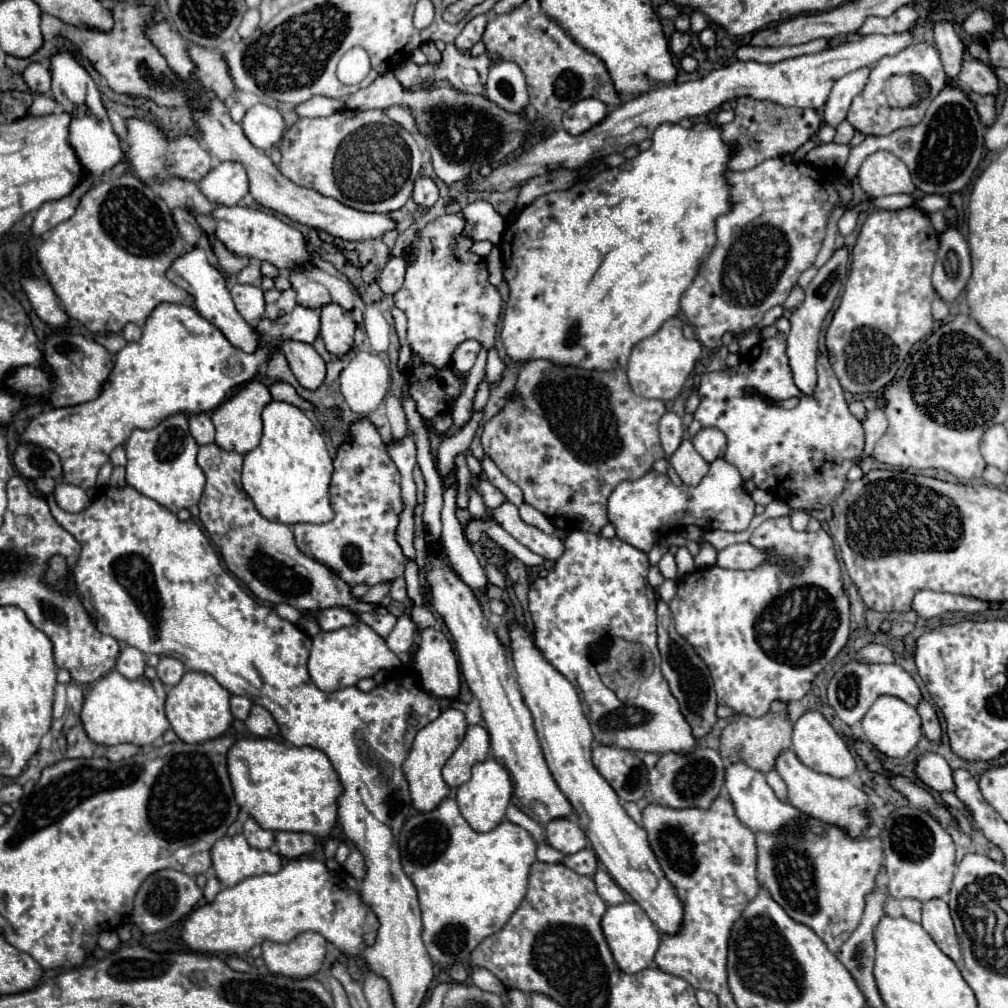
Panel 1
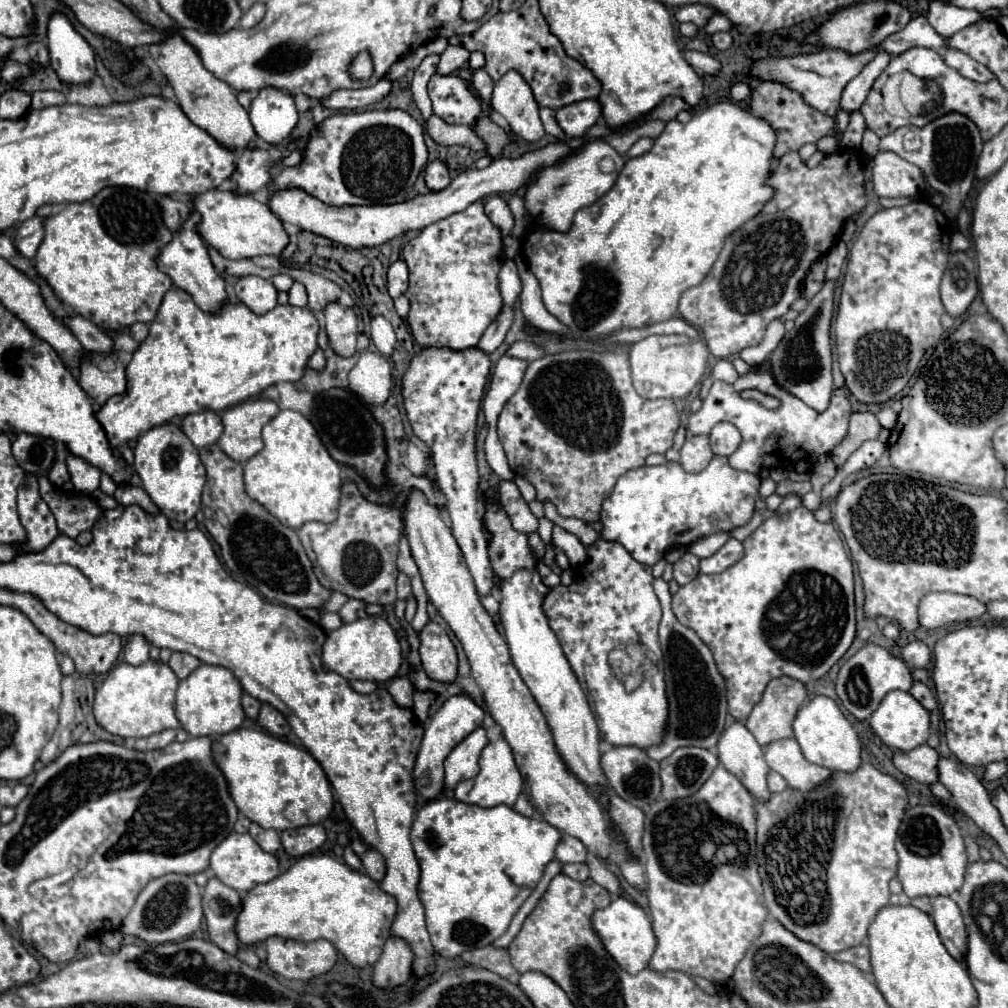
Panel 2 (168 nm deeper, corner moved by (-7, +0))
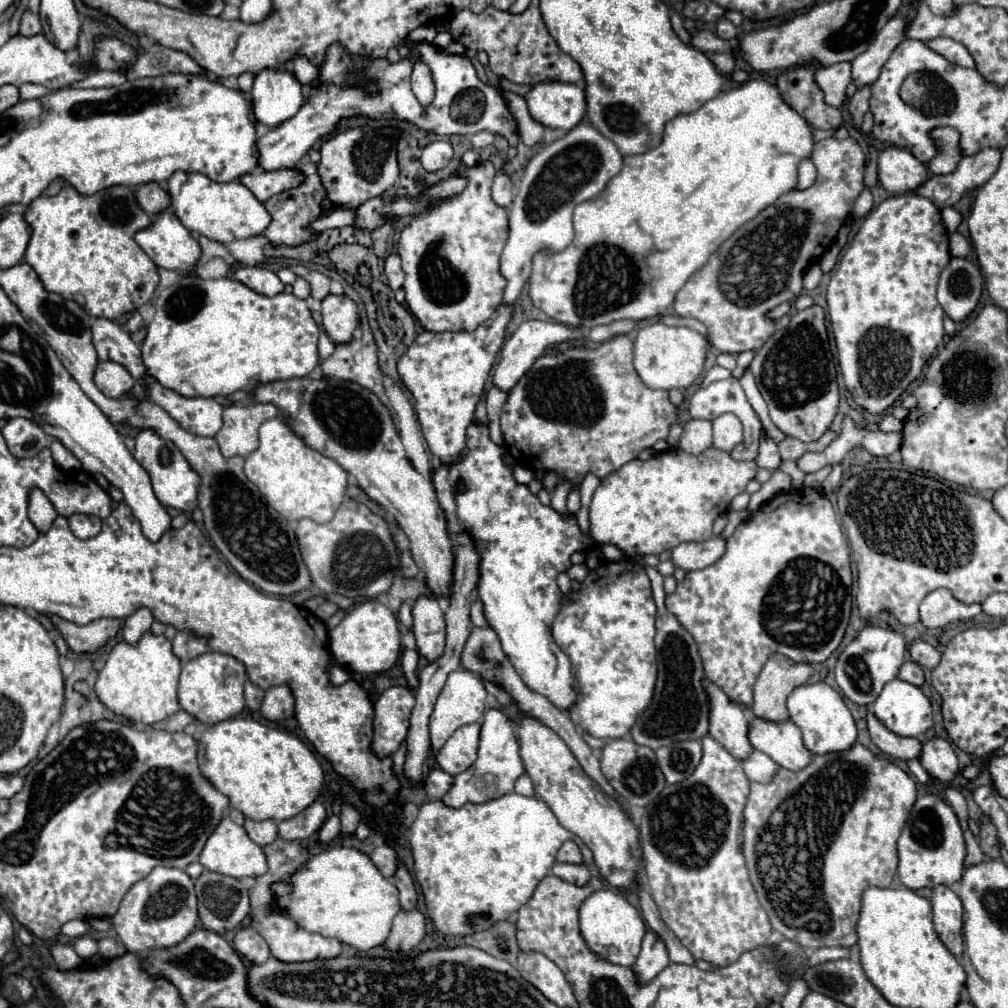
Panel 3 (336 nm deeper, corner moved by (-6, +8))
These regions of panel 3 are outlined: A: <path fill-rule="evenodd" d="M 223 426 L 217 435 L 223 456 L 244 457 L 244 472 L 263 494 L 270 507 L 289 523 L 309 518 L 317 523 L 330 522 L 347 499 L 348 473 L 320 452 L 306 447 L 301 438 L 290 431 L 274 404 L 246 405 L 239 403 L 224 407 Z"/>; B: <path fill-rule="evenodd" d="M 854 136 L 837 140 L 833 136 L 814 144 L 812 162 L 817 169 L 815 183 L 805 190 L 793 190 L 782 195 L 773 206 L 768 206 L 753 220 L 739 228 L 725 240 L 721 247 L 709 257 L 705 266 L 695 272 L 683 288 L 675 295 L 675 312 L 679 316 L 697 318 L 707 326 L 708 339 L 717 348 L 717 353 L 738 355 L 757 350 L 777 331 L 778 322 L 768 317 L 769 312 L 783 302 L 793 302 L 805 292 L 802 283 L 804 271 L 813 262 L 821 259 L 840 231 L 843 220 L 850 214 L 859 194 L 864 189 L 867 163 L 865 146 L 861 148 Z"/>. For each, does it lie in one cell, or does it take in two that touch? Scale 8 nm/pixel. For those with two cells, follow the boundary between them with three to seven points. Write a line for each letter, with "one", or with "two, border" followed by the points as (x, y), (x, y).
A: two, border (279, 415), (267, 419), (258, 428), (258, 445), (244, 457)
B: one

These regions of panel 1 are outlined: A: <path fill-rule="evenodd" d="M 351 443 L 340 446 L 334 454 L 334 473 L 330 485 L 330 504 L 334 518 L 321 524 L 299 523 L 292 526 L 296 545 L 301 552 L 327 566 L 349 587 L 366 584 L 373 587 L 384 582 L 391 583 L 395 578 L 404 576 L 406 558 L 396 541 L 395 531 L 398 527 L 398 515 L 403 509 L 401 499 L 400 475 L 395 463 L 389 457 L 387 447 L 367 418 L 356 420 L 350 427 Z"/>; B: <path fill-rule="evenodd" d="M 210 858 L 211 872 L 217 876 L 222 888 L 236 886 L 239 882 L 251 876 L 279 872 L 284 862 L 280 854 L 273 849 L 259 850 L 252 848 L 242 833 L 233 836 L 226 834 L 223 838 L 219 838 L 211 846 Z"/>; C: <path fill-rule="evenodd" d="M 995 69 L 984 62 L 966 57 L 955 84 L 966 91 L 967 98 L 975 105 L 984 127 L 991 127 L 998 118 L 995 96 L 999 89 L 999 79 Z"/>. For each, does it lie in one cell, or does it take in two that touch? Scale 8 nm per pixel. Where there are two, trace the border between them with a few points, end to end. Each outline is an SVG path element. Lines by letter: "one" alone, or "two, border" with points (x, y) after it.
A: one
B: one
C: two, border (965, 90), (967, 88), (979, 93), (994, 95)

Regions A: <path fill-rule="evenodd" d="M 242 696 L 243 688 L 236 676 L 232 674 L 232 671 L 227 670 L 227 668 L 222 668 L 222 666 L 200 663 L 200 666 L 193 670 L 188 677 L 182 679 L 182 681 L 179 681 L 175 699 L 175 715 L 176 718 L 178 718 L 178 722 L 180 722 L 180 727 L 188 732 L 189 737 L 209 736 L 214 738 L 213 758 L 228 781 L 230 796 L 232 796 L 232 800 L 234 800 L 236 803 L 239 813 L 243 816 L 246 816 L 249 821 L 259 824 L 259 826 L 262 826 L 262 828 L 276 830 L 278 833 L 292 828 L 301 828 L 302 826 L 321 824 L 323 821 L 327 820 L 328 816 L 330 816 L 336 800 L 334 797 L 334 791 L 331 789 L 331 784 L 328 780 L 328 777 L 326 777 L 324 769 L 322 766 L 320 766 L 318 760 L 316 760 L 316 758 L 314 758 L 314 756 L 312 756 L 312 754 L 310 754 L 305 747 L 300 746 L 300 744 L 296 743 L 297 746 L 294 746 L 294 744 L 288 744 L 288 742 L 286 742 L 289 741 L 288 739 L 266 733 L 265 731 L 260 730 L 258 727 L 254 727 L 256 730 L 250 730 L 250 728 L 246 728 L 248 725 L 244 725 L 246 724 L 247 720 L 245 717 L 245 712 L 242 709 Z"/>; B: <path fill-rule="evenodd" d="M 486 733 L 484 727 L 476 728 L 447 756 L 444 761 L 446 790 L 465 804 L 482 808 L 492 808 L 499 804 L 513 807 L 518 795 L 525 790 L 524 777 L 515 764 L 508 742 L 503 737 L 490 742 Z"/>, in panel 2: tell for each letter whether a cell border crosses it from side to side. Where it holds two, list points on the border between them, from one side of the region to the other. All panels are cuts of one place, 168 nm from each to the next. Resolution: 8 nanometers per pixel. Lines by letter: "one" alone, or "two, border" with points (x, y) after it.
A: two, border (244, 725), (229, 731), (214, 738)
B: two, border (489, 741), (478, 756), (478, 773), (469, 779), (460, 781), (450, 790)

